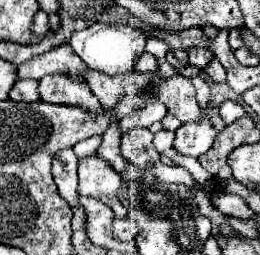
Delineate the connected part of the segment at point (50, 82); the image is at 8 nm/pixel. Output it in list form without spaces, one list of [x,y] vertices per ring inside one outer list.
[[[64,74],[44,76],[38,82],[38,94],[40,94],[40,100],[44,102],[80,106],[92,112],[94,116],[100,114],[100,108],[102,108],[98,98],[90,92],[88,84],[78,84],[70,76],[64,76]]]

